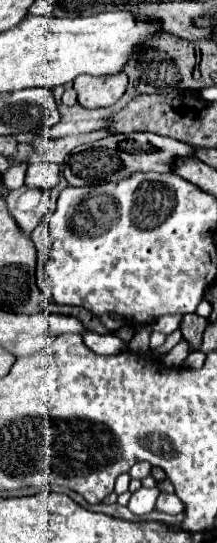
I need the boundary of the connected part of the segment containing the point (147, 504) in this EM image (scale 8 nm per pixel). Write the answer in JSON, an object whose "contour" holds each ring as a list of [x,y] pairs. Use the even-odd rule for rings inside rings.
{"contour":[[[140,488],[132,494],[130,502],[128,502],[128,508],[134,512],[134,514],[148,514],[154,510],[154,504],[156,504],[156,498],[158,498],[160,490],[158,488]]]}

